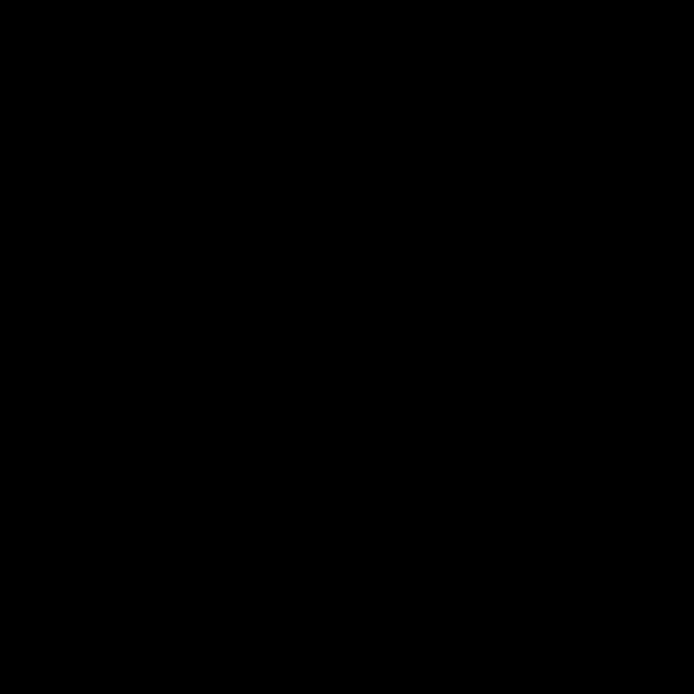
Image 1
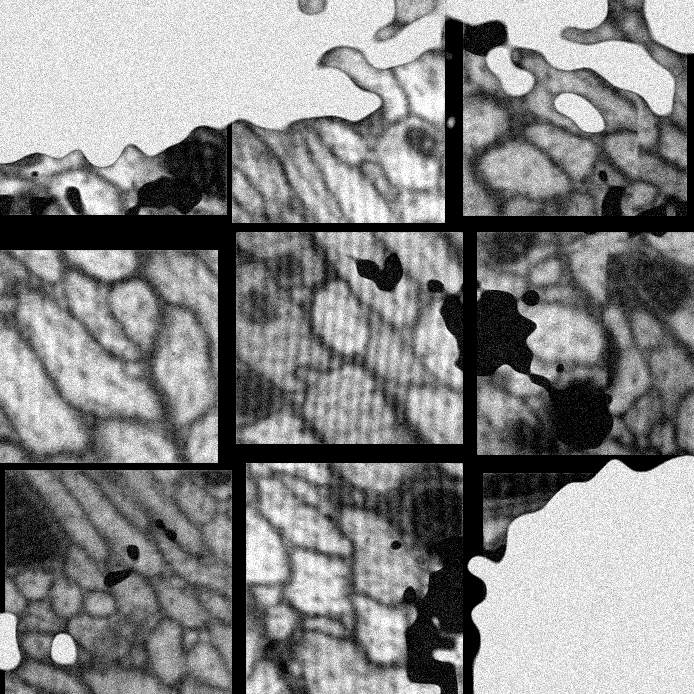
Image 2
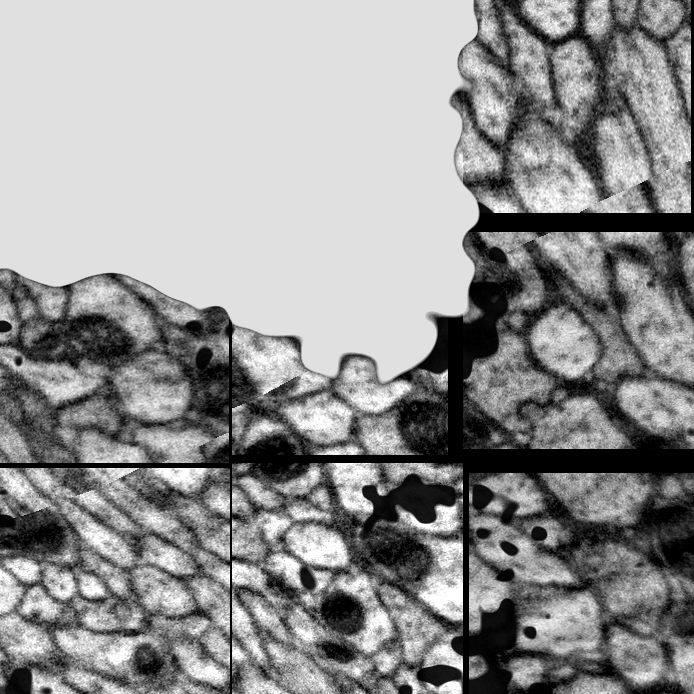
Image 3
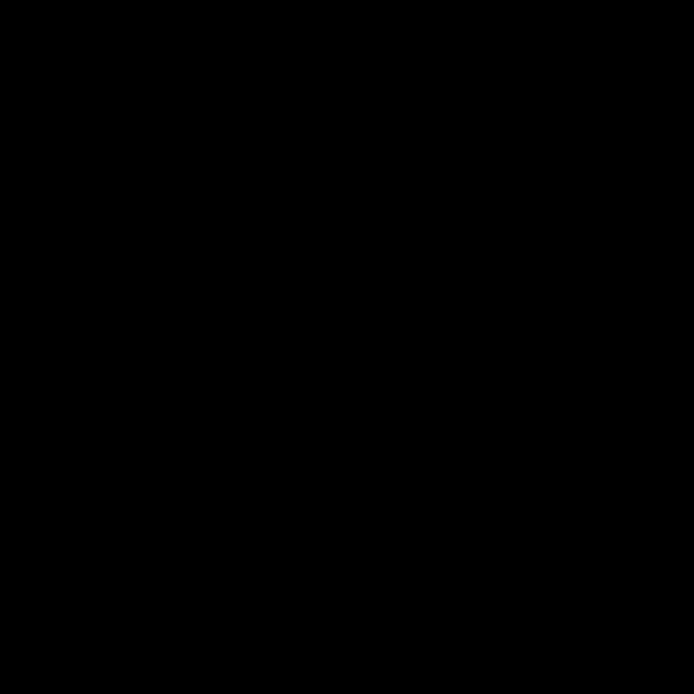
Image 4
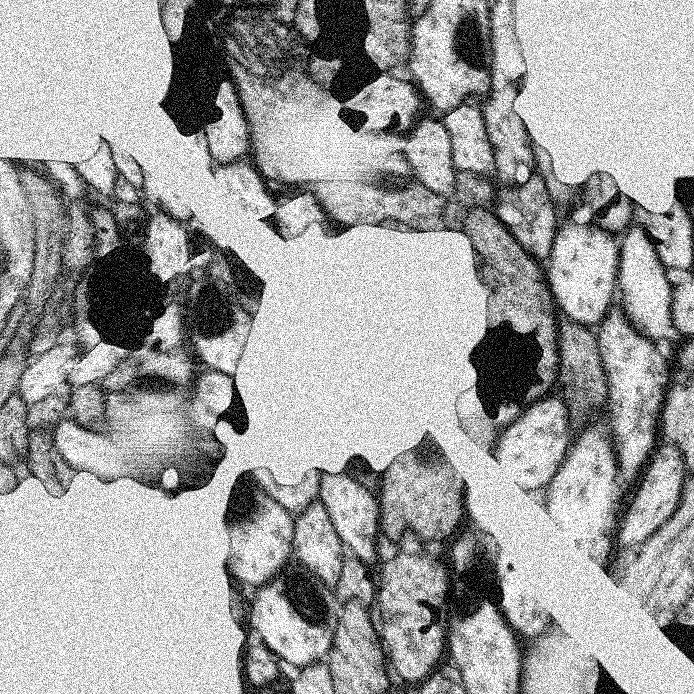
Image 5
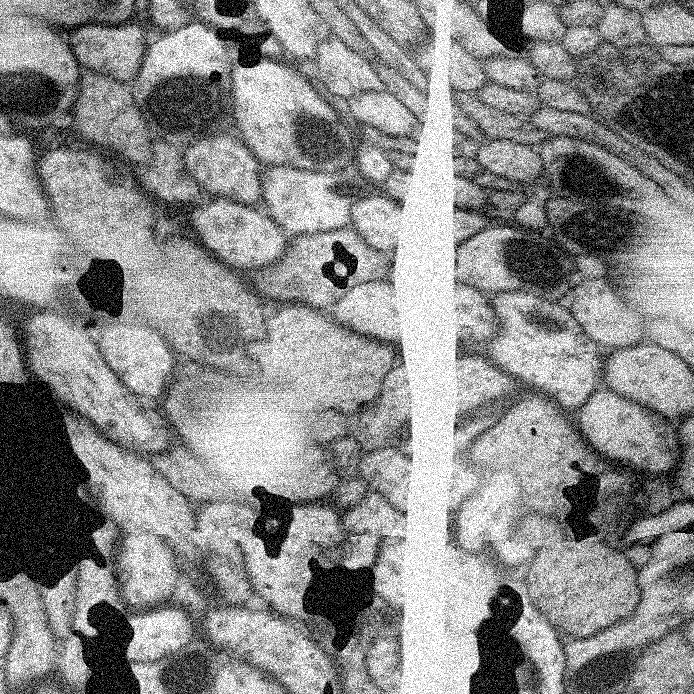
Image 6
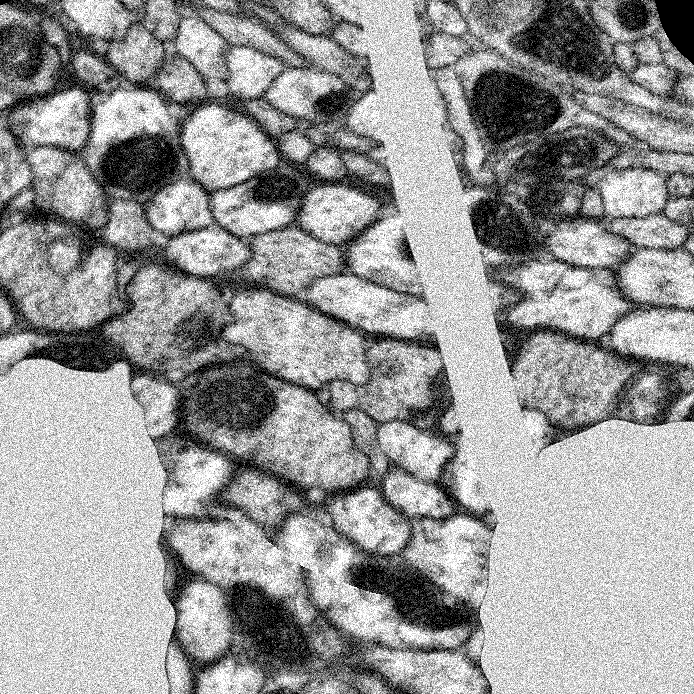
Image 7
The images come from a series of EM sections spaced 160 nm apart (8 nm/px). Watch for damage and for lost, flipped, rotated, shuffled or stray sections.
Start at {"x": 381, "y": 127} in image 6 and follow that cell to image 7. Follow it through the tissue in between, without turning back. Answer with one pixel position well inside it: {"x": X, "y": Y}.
{"x": 306, "y": 93}

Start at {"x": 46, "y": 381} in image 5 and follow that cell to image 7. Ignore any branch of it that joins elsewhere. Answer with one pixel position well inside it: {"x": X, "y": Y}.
{"x": 369, "y": 114}

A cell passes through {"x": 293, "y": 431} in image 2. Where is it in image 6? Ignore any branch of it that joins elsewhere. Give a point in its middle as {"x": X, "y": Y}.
{"x": 244, "y": 237}

